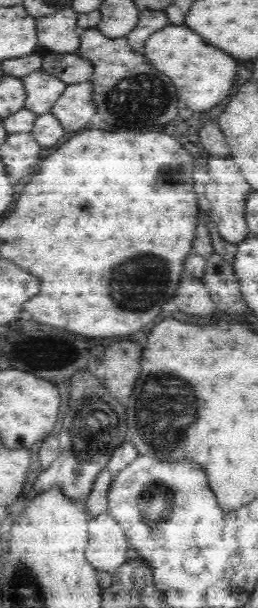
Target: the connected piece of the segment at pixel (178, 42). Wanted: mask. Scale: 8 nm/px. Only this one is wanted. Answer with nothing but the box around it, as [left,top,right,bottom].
[142,24,238,110]

